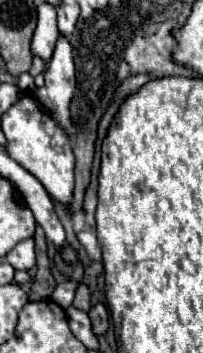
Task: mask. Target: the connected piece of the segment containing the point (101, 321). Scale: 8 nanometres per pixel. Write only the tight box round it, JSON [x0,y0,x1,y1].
[89,303,109,335]

